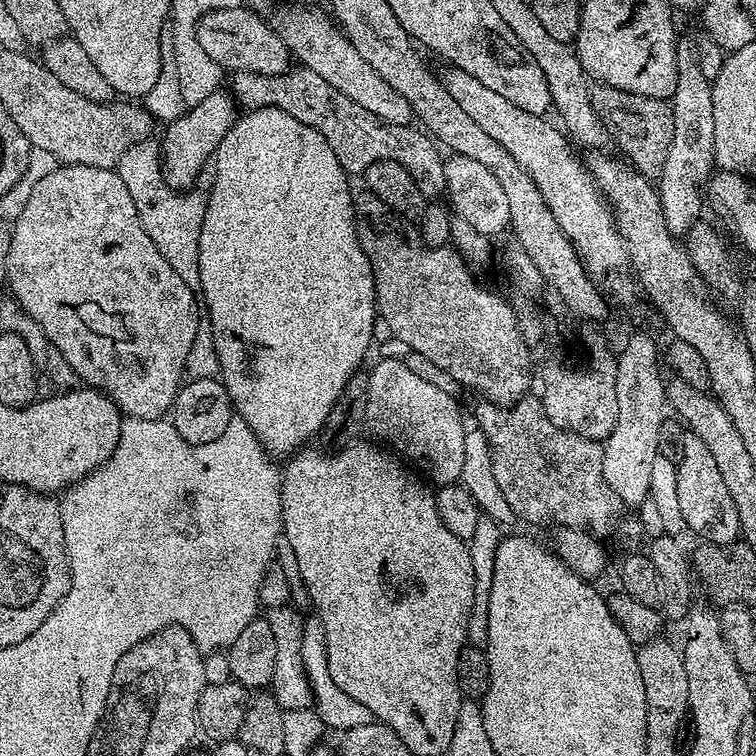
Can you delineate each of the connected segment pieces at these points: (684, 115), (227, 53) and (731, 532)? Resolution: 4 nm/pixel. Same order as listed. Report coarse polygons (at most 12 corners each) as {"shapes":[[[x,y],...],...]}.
{"shapes":[[[697,41],[676,42],[674,134],[658,177],[662,218],[683,238],[713,175],[712,81]],[[248,6],[206,14],[202,50],[232,74],[289,71],[279,31]],[[685,435],[676,465],[689,533],[740,536],[738,509],[702,438]]]}

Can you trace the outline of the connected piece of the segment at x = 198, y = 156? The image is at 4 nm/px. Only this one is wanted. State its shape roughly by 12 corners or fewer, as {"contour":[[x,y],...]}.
{"contour":[[221,90],[159,141],[164,183],[191,189],[237,116]]}

